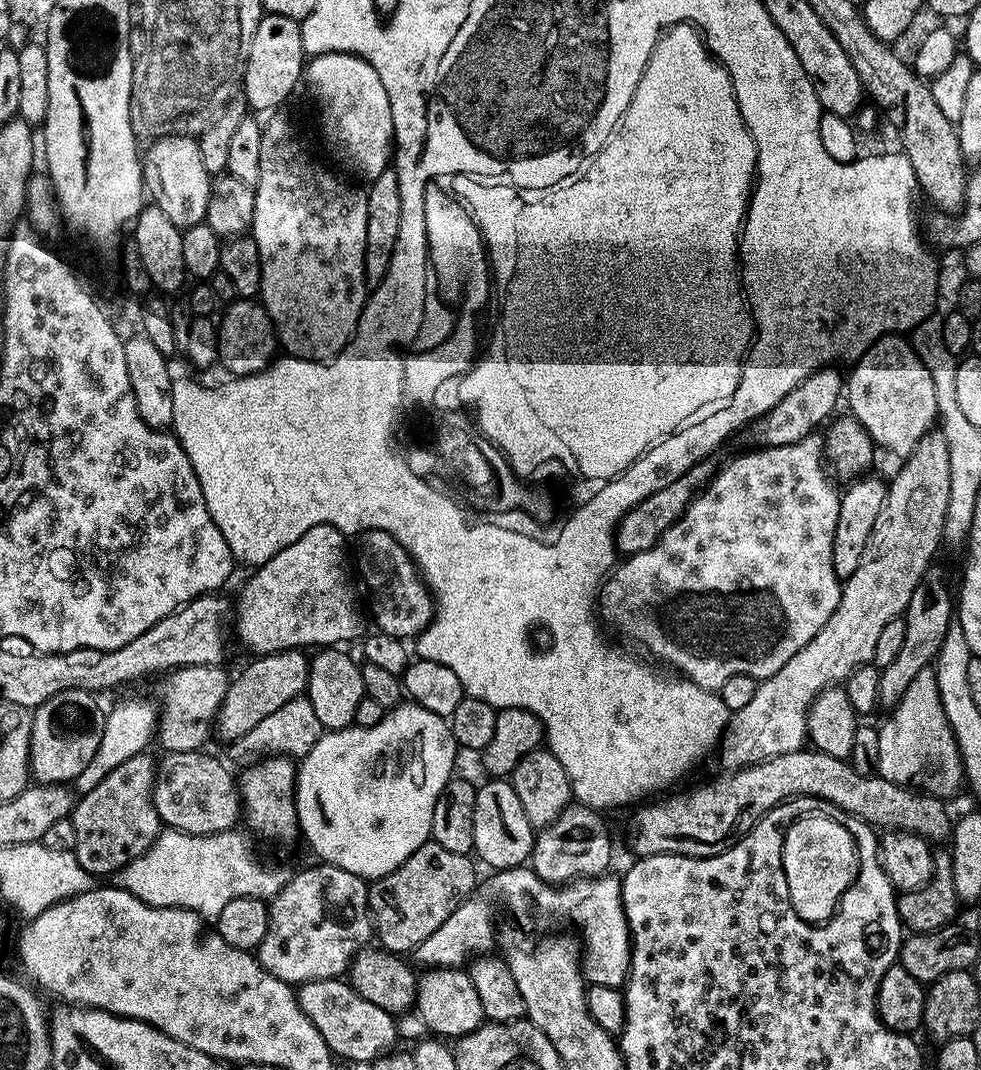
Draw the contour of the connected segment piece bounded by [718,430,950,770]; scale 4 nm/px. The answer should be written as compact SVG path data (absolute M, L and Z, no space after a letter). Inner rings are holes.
M939 430L926 433L922 442L918 442L916 449L901 464L904 465L888 484L888 497L884 499L878 519L874 521L874 530L870 530L870 538L866 538L866 550L862 550L858 570L843 581L840 601L834 614L830 614L826 621L826 626L822 626L822 630L818 630L818 634L814 634L814 638L810 638L810 642L806 642L806 646L802 646L802 650L798 650L798 654L794 654L794 658L790 658L790 662L786 662L778 674L757 683L754 698L749 704L729 715L728 727L724 729L718 745L721 769L747 768L750 764L761 764L778 754L798 752L805 747L808 740L808 711L814 698L822 690L843 685L852 672L863 664L871 664L882 626L907 613L910 594L914 594L918 582L931 569L928 567L932 564L932 555L942 548L946 502L950 502L950 450L943 433Z

